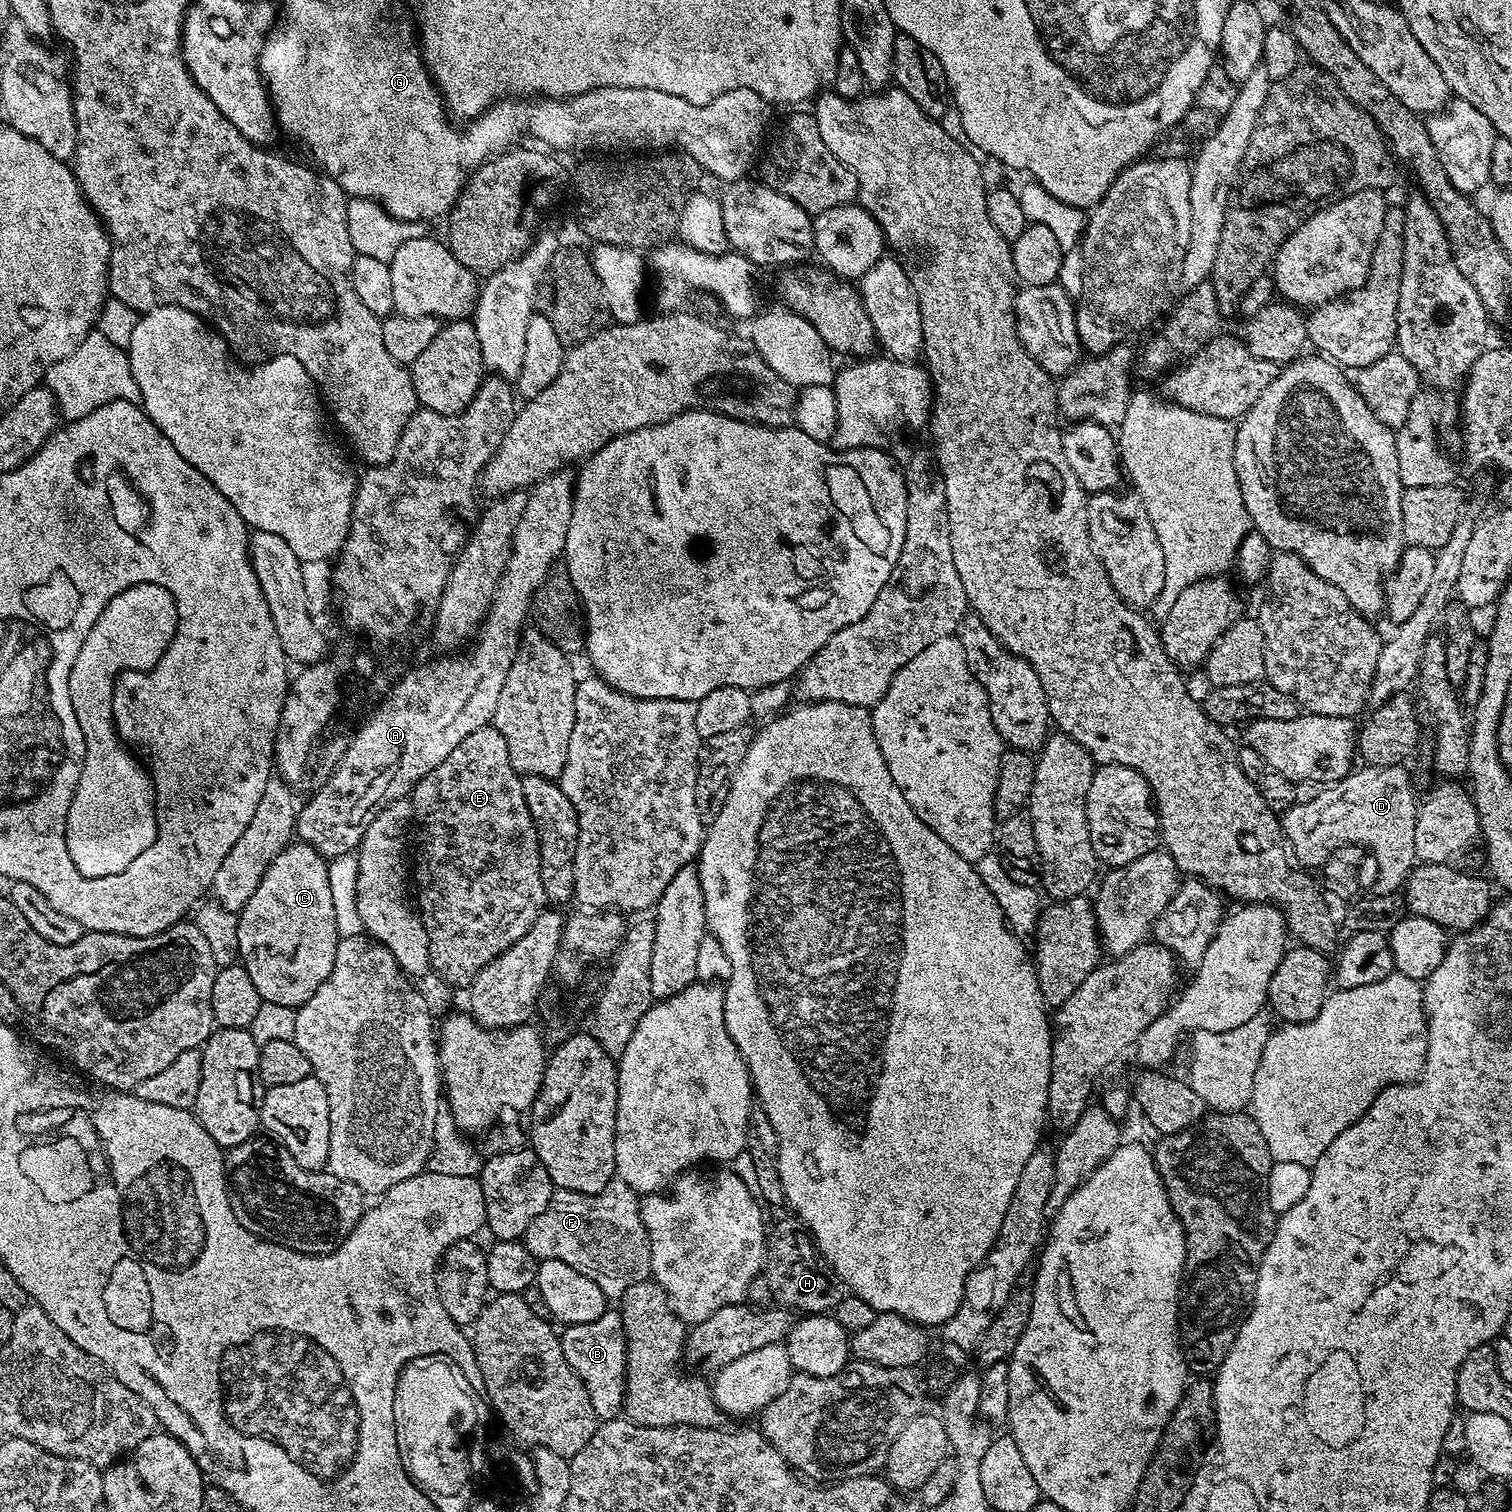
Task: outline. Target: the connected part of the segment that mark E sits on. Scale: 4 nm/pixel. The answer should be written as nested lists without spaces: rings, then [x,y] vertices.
[[[491,726],[482,730],[474,730],[474,734],[462,738],[454,750],[450,750],[450,755],[445,758],[439,766],[434,766],[422,782],[418,782],[410,793],[413,806],[414,828],[416,832],[416,868],[414,864],[414,904],[419,911],[421,922],[426,928],[426,935],[429,939],[429,962],[431,971],[437,972],[449,986],[456,984],[471,985],[476,975],[498,954],[502,954],[530,926],[534,926],[534,918],[538,918],[540,912],[545,911],[546,897],[542,890],[542,866],[540,865],[540,843],[538,842],[538,830],[530,818],[530,810],[526,810],[526,794],[522,794],[522,777],[519,772],[510,766],[510,750],[506,750],[506,738],[497,728]]]

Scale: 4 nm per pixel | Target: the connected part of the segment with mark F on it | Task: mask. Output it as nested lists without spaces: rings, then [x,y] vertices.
[[[613,1178],[606,1190],[598,1194],[553,1191],[546,1210],[524,1231],[522,1243],[539,1261],[557,1260],[574,1266],[590,1282],[598,1282],[609,1301],[619,1301],[634,1282],[642,1282],[652,1275],[650,1238],[642,1222],[640,1201],[638,1193],[619,1178]]]

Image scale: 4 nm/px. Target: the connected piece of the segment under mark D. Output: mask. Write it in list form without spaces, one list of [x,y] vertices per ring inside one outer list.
[[[1402,764],[1385,768],[1357,767],[1349,772],[1346,779],[1317,791],[1320,793],[1313,800],[1301,799],[1288,812],[1283,813],[1284,838],[1295,863],[1308,870],[1316,870],[1326,862],[1326,858],[1330,858],[1334,850],[1338,850],[1338,846],[1357,844],[1378,858],[1376,888],[1384,894],[1399,893],[1408,880],[1408,875],[1418,863],[1414,850],[1414,822],[1418,795],[1416,796],[1415,790],[1412,789],[1412,776],[1408,770]]]

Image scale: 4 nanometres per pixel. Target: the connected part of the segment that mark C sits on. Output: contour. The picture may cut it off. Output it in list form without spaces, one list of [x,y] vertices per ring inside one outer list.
[[[292,842],[270,863],[258,888],[238,913],[239,963],[250,974],[261,1001],[297,1009],[310,999],[322,982],[326,982],[326,978],[330,978],[330,970],[334,970],[334,954],[341,939],[334,922],[328,860],[314,850],[314,846]]]

